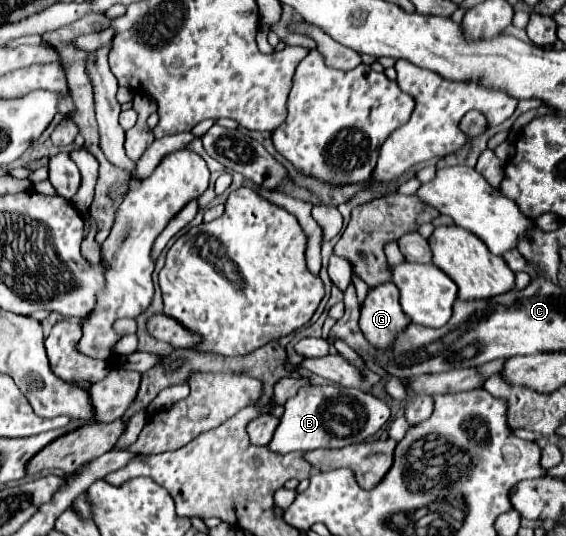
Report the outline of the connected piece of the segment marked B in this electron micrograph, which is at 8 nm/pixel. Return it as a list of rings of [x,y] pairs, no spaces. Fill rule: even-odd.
[[[321,385],[301,387],[295,397],[285,401],[285,411],[269,443],[269,449],[279,453],[289,451],[311,451],[311,449],[337,449],[349,443],[361,443],[375,435],[389,419],[389,407],[385,401],[373,397],[371,393],[359,389],[333,387],[331,399],[329,391]]]

